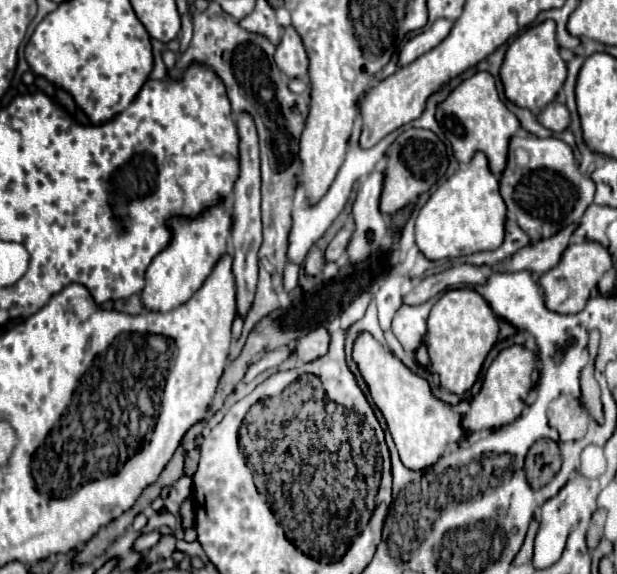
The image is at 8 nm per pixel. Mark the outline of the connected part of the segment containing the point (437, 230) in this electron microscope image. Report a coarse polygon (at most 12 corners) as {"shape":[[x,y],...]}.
{"shape":[[486,155],[420,209],[428,261],[492,251],[506,205]]}

